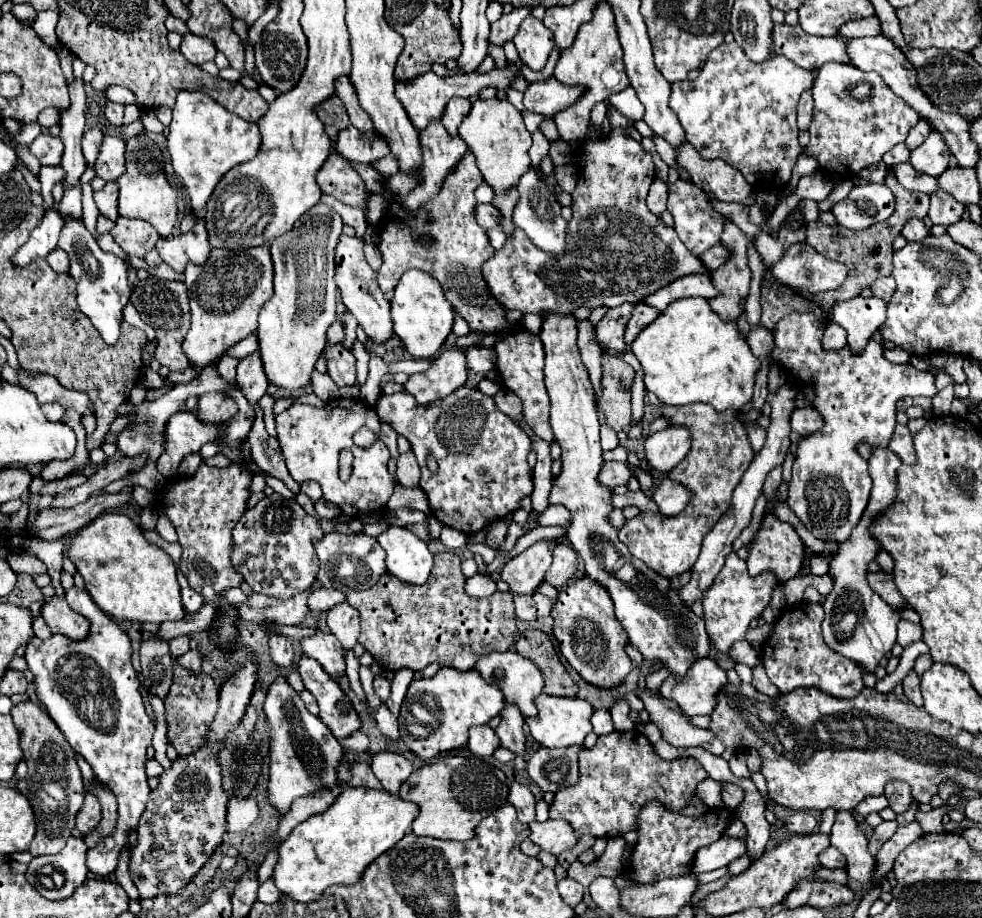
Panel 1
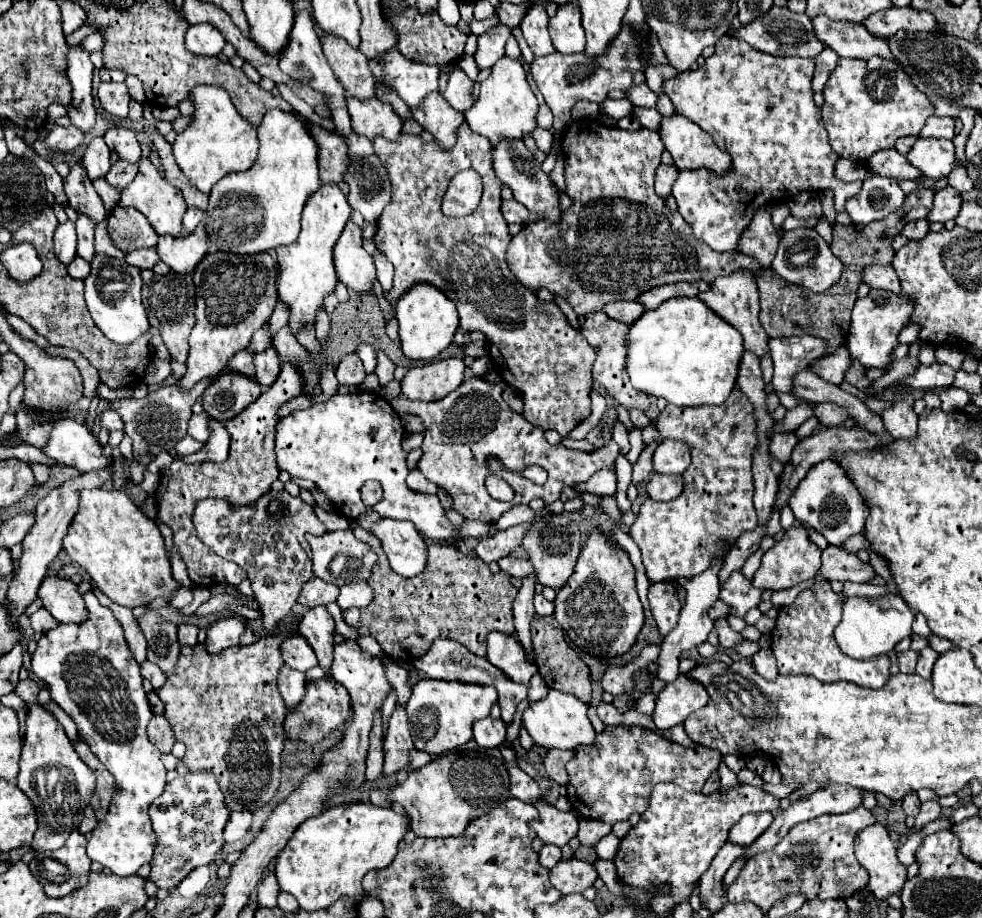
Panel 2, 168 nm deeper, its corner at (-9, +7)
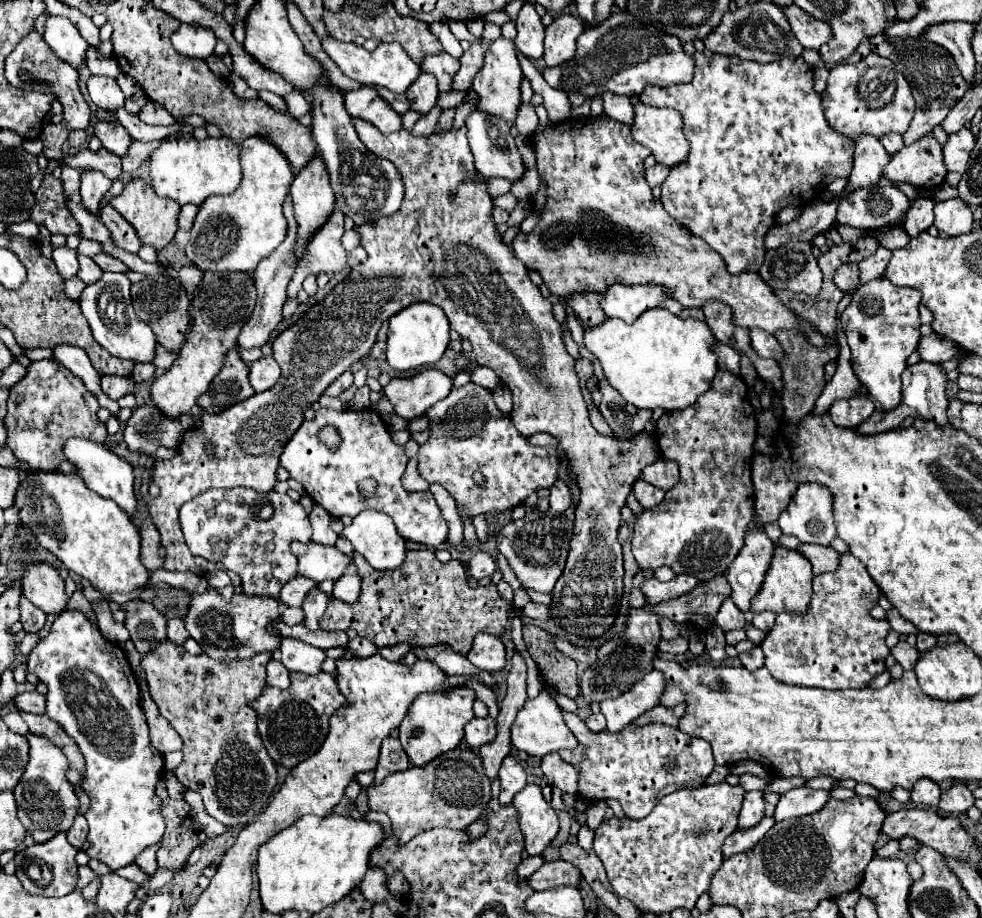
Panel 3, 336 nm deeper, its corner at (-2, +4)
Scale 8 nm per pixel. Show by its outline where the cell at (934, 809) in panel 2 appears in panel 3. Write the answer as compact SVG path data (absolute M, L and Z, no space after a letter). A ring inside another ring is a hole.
M920 779L916 787L912 787L910 795L914 803L937 806L940 801L940 785L932 783L930 779Z

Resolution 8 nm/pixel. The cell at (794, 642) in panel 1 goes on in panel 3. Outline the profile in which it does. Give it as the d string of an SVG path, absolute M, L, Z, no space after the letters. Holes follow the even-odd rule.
M850 553L840 555L840 567L812 579L814 595L806 615L780 613L774 627L760 643L772 677L790 685L822 689L862 689L884 673L884 659L890 655L886 635L890 623L874 619L870 609L878 605L880 589L866 567Z

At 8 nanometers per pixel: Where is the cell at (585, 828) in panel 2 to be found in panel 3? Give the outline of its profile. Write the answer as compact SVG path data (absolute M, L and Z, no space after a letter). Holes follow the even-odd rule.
M600 801L600 803L592 803L592 805L590 805L590 809L586 811L586 817L588 817L586 825L588 825L592 831L594 831L594 829L600 825L600 821L604 819L606 809L608 809L608 805L606 805L604 801Z

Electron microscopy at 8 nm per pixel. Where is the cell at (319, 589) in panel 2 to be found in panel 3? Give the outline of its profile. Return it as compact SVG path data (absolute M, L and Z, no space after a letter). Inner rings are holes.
M296 575L296 577L292 577L292 579L282 587L282 591L280 591L280 601L282 601L284 605L288 605L288 607L300 607L302 601L304 601L304 597L306 597L306 593L308 593L312 587L316 587L316 583L314 583L312 579L306 579L306 577Z

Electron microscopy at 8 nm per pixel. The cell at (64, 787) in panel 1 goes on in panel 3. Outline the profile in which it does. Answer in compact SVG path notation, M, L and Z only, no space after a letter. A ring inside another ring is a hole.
M26 733L26 739L30 743L30 761L22 781L14 789L16 809L18 809L18 819L32 833L34 841L44 843L52 839L56 833L68 831L72 827L72 821L78 813L78 797L66 779L68 761L64 759L62 751L48 739L38 737L34 733Z

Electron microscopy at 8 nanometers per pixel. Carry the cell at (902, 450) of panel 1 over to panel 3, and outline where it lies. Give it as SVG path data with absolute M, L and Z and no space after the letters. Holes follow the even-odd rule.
M878 277L862 285L846 311L842 313L842 329L852 351L852 367L868 389L870 397L878 401L884 411L894 409L902 401L900 375L906 369L906 359L916 351L920 341L920 291L896 287L886 277Z

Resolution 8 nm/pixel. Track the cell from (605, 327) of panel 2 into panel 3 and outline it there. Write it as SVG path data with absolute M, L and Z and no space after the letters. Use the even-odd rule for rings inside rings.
M606 379L600 383L600 391L602 391L602 403L598 409L616 437L628 439L644 431L644 425L650 421L652 411L636 409L630 403L626 403L620 397L620 393L608 385Z

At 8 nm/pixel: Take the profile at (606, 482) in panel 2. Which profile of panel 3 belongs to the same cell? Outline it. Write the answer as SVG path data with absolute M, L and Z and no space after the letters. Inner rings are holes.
M556 481L550 487L550 509L556 513L564 513L570 505L572 505L572 485L568 485L568 481Z

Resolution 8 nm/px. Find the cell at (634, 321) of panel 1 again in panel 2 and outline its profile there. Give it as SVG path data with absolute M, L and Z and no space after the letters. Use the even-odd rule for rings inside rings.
M633 300L633 302L609 302L605 308L603 308L603 312L607 314L607 316L611 316L611 318L615 318L615 320L621 320L623 324L633 324L643 312L645 312L645 308L643 308L643 304L639 304L637 300Z

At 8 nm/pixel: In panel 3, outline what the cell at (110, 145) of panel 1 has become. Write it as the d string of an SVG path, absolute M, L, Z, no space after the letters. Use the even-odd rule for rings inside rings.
M98 121L96 127L94 127L94 135L100 137L102 145L104 145L108 151L116 153L118 157L126 155L130 143L134 141L134 139L128 135L128 131L126 131L120 123L116 123L116 121Z

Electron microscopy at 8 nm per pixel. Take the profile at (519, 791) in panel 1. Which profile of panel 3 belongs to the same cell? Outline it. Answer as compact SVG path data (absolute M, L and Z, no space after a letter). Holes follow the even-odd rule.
M510 753L502 761L498 777L500 777L500 805L508 807L512 805L512 797L526 787L526 771Z

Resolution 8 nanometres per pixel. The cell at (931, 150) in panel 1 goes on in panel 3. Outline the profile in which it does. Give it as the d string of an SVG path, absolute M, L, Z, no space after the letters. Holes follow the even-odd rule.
M932 133L924 135L924 139L912 143L910 147L902 147L896 155L892 155L882 177L894 183L908 183L918 189L938 187L946 177L942 145Z

